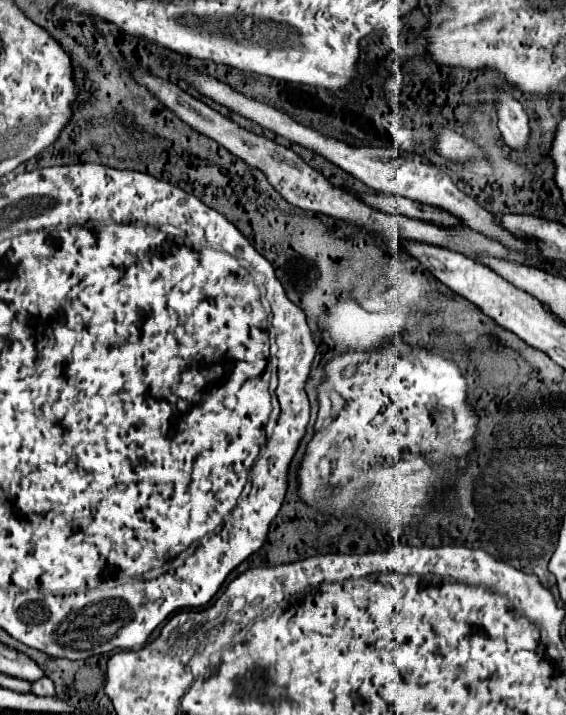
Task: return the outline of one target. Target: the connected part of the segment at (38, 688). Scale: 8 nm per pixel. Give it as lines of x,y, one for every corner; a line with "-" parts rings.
46,676
36,680
36,684
32,684
32,694
36,694
36,696
54,696
56,690
54,690
52,680
46,678

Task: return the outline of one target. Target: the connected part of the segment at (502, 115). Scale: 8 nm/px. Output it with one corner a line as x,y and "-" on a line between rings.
496,88
496,112
498,112
498,128
504,142
514,150
528,148
528,116
518,100
510,96
510,92

